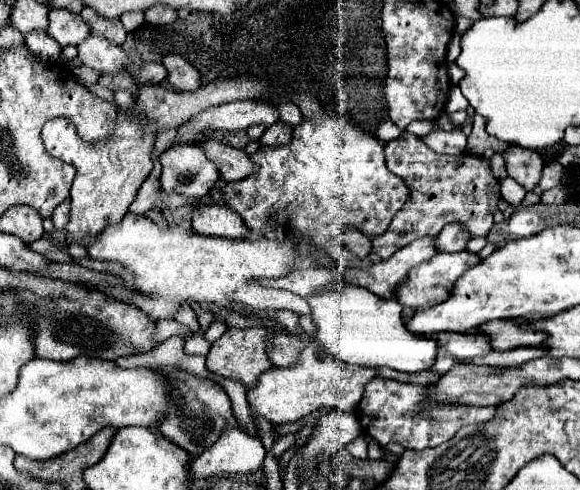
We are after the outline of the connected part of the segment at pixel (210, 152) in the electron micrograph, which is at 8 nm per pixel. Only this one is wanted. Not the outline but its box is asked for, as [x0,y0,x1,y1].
[201,139,257,181]

